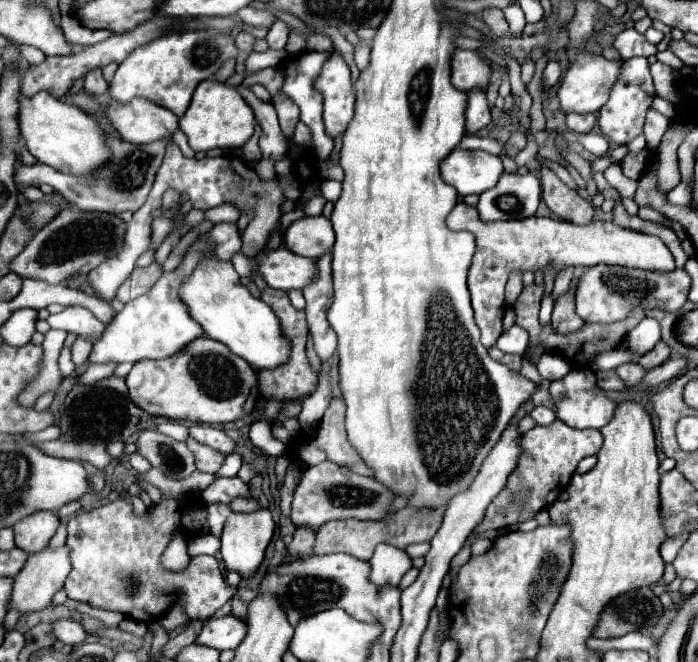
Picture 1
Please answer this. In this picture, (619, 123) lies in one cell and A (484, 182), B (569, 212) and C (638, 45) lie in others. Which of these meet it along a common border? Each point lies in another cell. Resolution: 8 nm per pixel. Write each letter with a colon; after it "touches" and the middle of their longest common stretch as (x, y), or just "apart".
A: apart
B: apart
C: touches (635, 56)

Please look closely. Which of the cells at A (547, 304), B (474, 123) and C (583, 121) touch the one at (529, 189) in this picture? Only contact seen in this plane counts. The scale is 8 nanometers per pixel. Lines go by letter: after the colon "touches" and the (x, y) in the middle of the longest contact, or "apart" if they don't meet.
A: apart
B: apart
C: apart

